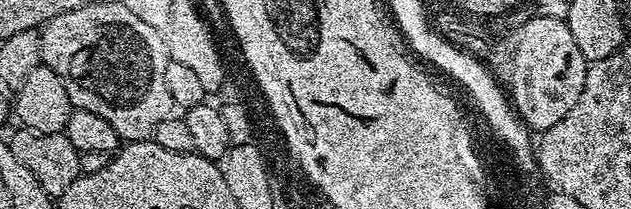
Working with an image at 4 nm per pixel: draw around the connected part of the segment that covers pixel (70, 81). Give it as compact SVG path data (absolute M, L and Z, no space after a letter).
M111 22L103 28L99 28L97 38L79 48L65 66L61 66L61 70L57 72L57 76L61 76L61 80L65 84L65 92L69 92L69 100L72 102L75 92L87 92L93 96L93 108L89 108L89 112L94 112L97 116L102 116L105 120L110 120L114 111L132 110L135 106L140 105L159 79L165 76L165 68L157 68L151 46L147 44L145 36L141 36L133 26L123 24L123 22Z

